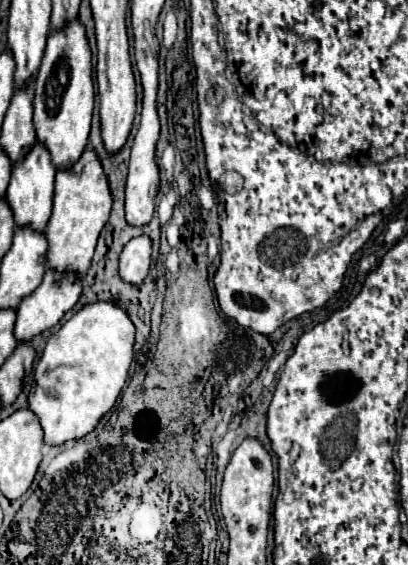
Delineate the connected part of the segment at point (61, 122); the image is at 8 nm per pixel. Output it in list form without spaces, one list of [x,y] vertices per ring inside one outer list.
[[[74,20],[64,30],[54,32],[48,36],[48,44],[44,50],[44,58],[38,70],[38,76],[34,80],[34,130],[36,130],[36,142],[46,144],[46,150],[50,152],[52,164],[62,168],[72,168],[88,144],[90,134],[90,122],[92,122],[92,108],[94,108],[94,84],[92,84],[92,62],[90,62],[90,48],[88,40],[84,36],[84,26]]]

